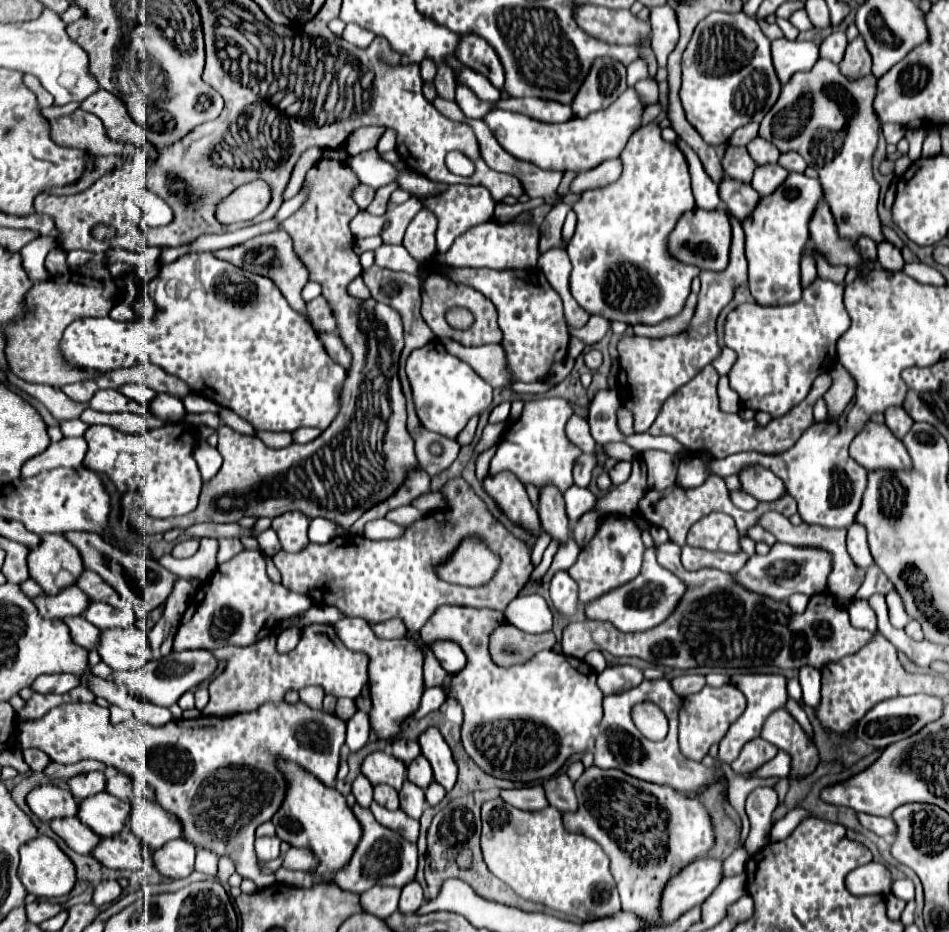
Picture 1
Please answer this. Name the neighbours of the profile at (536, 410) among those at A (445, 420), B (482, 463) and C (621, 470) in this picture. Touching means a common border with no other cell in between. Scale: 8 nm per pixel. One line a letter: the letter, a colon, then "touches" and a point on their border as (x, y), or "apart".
A: apart
B: touches (490, 459)
C: apart

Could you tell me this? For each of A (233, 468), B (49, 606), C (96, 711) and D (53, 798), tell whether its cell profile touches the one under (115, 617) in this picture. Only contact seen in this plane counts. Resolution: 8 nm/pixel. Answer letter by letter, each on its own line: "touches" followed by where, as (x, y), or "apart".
A: apart
B: touches (87, 608)
C: apart
D: apart

